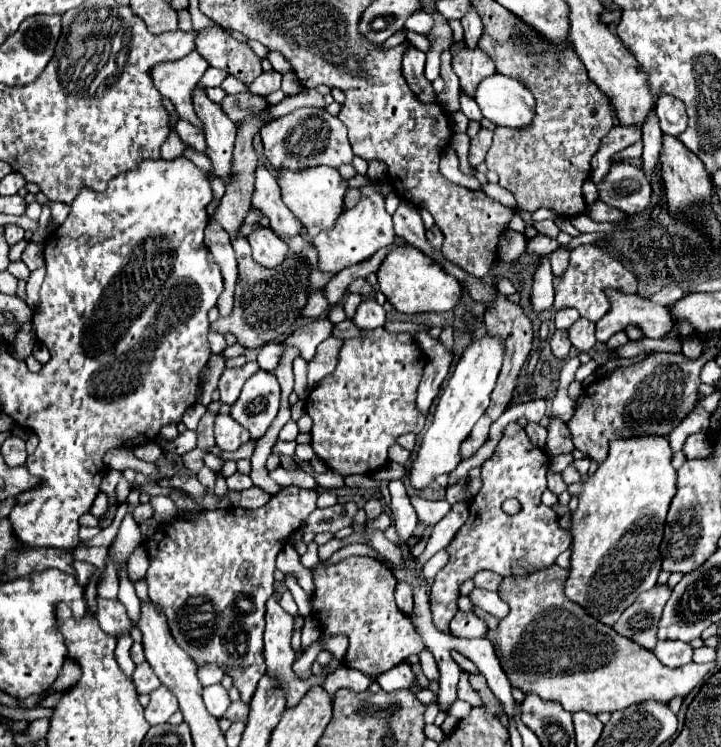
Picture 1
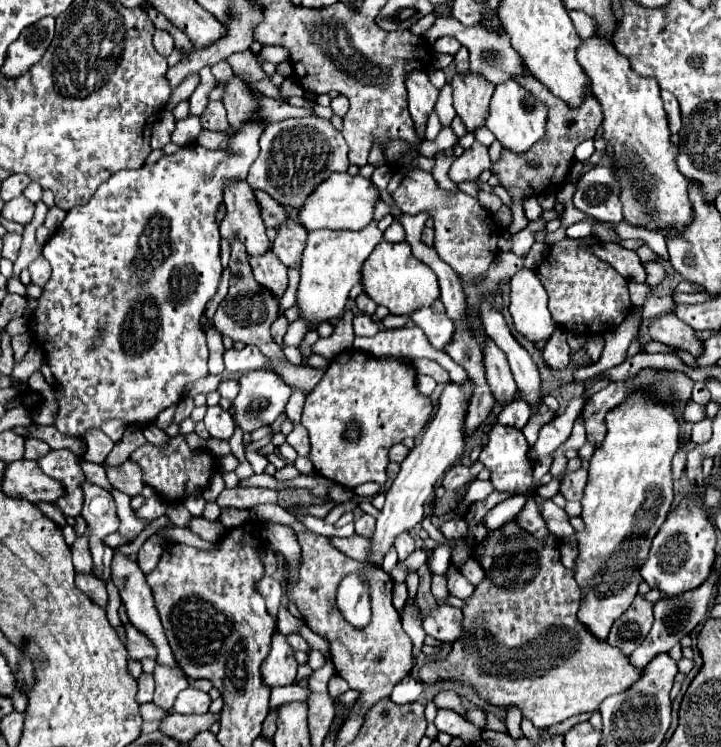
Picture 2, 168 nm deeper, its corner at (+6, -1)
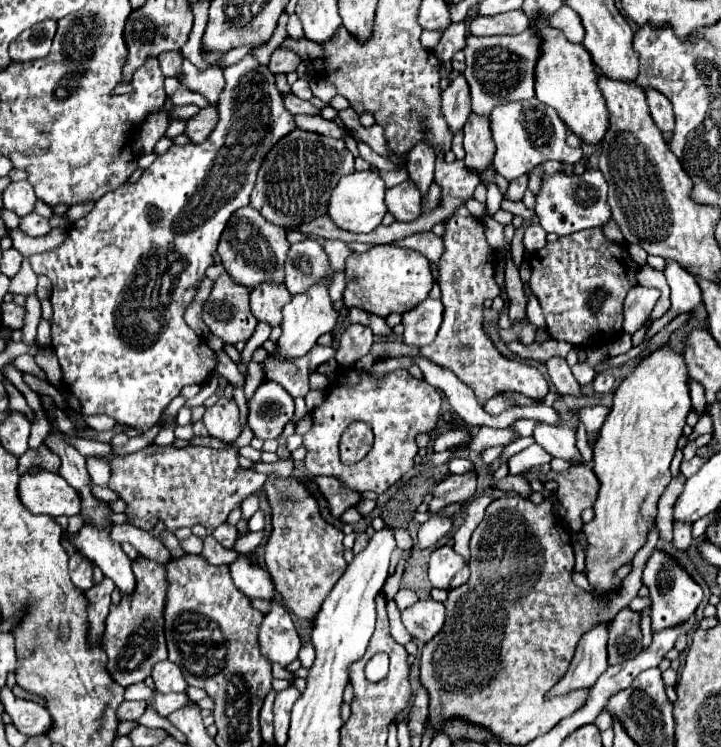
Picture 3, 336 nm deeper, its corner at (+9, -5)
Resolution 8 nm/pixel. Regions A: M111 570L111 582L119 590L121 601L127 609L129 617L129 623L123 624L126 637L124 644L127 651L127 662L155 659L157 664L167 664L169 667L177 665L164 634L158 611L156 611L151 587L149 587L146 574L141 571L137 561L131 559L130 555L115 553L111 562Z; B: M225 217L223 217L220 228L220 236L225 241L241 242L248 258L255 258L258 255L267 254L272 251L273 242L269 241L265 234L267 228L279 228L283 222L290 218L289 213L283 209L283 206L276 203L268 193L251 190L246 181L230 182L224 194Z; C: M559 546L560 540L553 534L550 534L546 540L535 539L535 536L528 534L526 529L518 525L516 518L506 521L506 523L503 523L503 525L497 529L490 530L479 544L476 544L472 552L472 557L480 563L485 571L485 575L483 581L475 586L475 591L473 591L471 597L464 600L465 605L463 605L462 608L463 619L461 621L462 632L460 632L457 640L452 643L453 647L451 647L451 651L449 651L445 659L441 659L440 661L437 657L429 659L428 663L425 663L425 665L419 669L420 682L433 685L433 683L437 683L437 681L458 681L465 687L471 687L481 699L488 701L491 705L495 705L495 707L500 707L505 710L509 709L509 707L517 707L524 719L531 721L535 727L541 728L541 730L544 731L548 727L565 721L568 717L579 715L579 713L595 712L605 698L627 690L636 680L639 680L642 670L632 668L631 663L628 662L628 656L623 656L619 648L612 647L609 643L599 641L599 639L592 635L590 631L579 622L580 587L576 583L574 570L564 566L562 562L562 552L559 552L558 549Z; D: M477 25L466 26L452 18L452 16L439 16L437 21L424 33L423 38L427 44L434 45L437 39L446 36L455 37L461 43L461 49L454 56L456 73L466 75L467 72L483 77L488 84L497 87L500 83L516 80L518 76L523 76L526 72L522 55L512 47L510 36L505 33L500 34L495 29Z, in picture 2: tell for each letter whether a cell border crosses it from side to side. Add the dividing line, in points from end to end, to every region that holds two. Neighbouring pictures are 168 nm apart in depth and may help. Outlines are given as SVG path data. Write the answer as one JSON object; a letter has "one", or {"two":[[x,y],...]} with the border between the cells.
{"A":{"two":[[129,622],[136,626],[154,645],[157,652],[156,659]]},"B":{"two":[[254,190],[253,193],[261,212],[261,218],[266,226]]},"C":"one","D":{"two":[[461,46],[467,50],[468,68],[470,71]]}}

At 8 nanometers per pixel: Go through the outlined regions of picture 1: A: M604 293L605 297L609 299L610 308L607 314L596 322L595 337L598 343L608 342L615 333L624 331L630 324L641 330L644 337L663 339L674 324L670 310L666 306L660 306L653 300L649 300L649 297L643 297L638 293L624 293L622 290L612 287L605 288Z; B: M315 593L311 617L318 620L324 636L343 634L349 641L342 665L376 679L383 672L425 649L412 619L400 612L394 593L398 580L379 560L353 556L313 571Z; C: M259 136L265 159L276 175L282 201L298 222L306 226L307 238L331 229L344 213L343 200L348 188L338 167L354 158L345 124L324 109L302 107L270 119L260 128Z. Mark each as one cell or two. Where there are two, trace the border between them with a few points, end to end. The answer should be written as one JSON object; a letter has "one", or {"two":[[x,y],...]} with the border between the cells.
{"A":"one","B":"one","C":{"two":[[337,169],[321,164],[300,169],[278,166],[273,170]]}}

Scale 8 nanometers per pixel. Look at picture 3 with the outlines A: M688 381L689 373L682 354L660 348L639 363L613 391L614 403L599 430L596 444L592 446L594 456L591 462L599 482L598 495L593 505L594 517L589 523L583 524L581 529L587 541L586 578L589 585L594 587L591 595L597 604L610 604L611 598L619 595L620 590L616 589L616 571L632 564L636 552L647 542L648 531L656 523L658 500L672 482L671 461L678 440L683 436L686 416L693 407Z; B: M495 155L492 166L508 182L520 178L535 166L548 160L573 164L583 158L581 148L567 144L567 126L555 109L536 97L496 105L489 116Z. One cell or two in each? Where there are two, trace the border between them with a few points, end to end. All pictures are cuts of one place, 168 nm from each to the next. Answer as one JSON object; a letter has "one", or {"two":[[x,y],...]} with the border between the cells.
{"A":"one","B":"one"}

